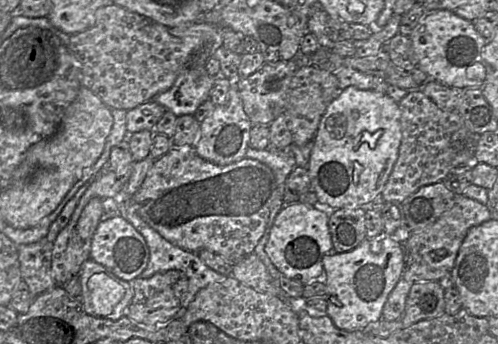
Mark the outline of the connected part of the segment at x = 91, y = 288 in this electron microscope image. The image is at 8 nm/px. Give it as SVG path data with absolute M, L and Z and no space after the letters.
M89 259L79 272L82 306L99 319L118 320L127 314L133 298L131 284L115 276L107 268Z

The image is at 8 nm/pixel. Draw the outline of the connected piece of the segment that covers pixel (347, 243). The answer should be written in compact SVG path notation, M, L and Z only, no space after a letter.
M365 208L334 210L328 220L333 251L345 253L366 239Z

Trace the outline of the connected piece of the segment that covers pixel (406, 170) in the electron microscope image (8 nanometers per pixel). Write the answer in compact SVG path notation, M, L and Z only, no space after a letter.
M411 90L399 102L401 111L402 140L398 159L381 193L386 202L403 203L419 188L444 181L448 173L460 165L472 165L479 134L472 133L457 111L440 109L421 90Z

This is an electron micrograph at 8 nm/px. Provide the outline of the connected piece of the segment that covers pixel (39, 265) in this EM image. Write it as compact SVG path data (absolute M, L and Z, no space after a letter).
M46 238L18 246L21 278L28 285L33 297L57 285L51 271L52 250L53 242Z

